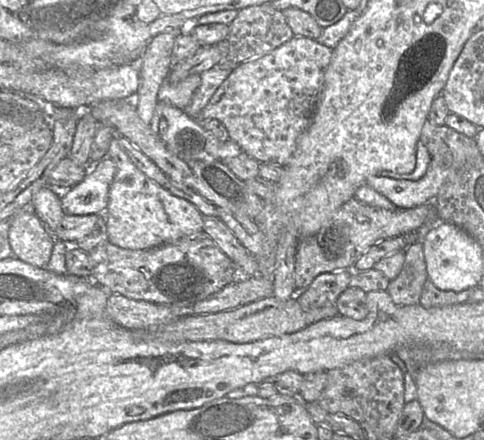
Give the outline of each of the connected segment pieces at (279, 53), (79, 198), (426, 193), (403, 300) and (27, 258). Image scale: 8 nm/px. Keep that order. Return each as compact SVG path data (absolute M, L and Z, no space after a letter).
M293 37L271 53L236 67L201 111L198 120L220 121L227 128L230 140L241 147L243 154L259 163L284 167L295 153L299 138L312 121L332 53L333 49L316 40Z
M108 157L92 165L80 183L61 193L65 213L78 216L103 214L115 173L116 165Z
M431 160L426 174L417 181L374 175L365 185L386 197L396 208L411 209L433 202L446 178L445 171Z
M412 241L404 253L405 261L400 274L389 282L385 290L400 306L418 304L423 285L428 279L422 241Z
M22 208L11 217L8 236L14 258L38 268L49 263L55 239L32 209Z

